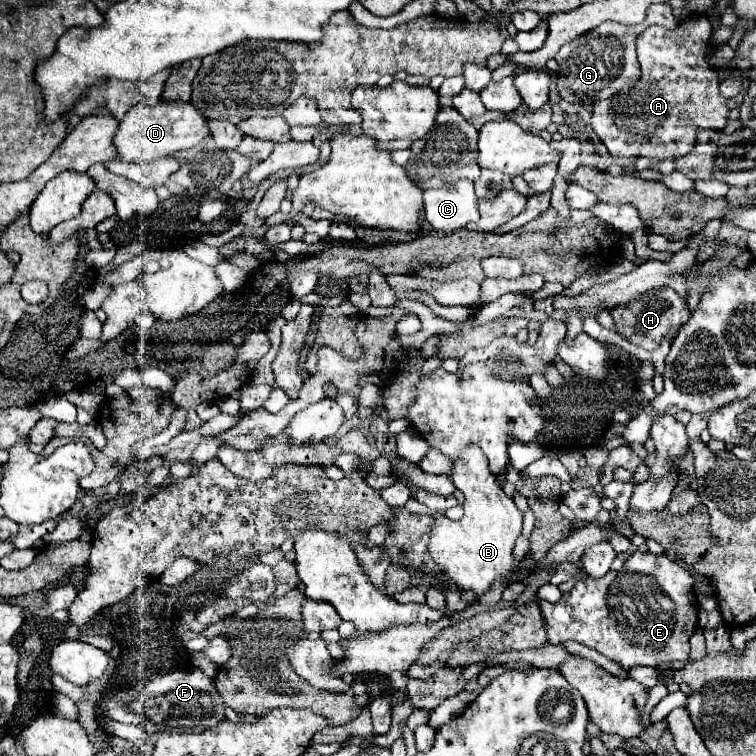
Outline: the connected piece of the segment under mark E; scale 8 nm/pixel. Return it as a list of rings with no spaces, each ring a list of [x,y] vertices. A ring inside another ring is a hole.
[[[634,552],[632,556],[628,556],[624,568],[620,572],[614,572],[610,570],[606,576],[602,578],[584,578],[582,582],[576,582],[574,588],[566,594],[562,594],[562,598],[554,604],[546,602],[546,600],[538,600],[540,604],[540,612],[542,612],[542,622],[546,626],[546,634],[548,634],[548,642],[550,644],[560,644],[560,642],[566,642],[566,640],[574,640],[574,642],[580,642],[580,644],[586,644],[588,648],[594,648],[598,650],[600,654],[604,654],[606,658],[614,660],[616,664],[620,664],[624,670],[630,670],[632,666],[668,666],[670,662],[686,662],[688,660],[688,638],[692,636],[692,632],[696,630],[698,626],[698,602],[696,602],[696,596],[694,596],[694,590],[692,590],[692,584],[694,584],[694,574],[690,570],[686,570],[682,564],[678,562],[670,562],[666,558],[666,554],[652,554],[652,552]]]

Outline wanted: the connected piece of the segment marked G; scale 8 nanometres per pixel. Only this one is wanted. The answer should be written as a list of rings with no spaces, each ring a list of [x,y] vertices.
[[[654,4],[648,8],[646,20],[638,26],[636,32],[630,30],[630,26],[616,24],[616,22],[604,22],[592,32],[586,32],[568,44],[560,48],[556,54],[558,62],[558,90],[560,96],[568,102],[578,102],[578,104],[592,104],[604,94],[614,94],[620,90],[624,84],[630,84],[632,80],[638,78],[638,60],[636,60],[636,38],[638,32],[644,30],[646,26],[660,24],[664,28],[674,28],[678,20],[672,14],[672,8],[668,4]]]

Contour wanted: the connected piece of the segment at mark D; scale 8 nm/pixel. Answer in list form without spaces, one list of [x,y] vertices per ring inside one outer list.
[[[160,102],[156,106],[134,106],[120,122],[120,128],[114,136],[118,156],[126,162],[150,162],[154,158],[172,156],[176,150],[192,148],[202,138],[206,138],[208,122],[190,102]]]

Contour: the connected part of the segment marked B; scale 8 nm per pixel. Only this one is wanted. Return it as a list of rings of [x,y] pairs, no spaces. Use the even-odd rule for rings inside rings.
[[[466,446],[462,450],[462,456],[454,460],[452,472],[448,476],[464,494],[464,516],[456,522],[440,514],[434,516],[428,552],[438,564],[442,578],[452,580],[460,590],[470,590],[476,596],[482,596],[494,586],[494,582],[506,580],[514,574],[512,550],[522,530],[522,512],[516,508],[514,500],[504,494],[504,490],[496,482],[496,476],[488,468],[486,456],[482,454],[482,450],[478,450],[478,446]]]

